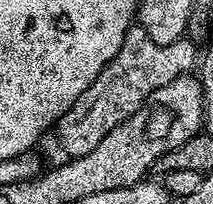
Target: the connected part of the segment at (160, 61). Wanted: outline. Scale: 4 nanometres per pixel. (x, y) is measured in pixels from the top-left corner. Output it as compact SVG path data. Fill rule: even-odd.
M132 24L127 29L127 35L123 41L122 48L113 56L113 60L77 96L77 100L59 117L57 123L57 135L65 148L65 152L71 158L85 156L85 152L93 152L101 140L114 126L124 122L137 108L143 106L143 101L151 95L151 92L159 86L169 84L173 79L194 71L197 66L197 54L195 58L195 46L187 42L186 37L179 38L167 46L158 46L154 40L147 35L145 28L138 24Z

